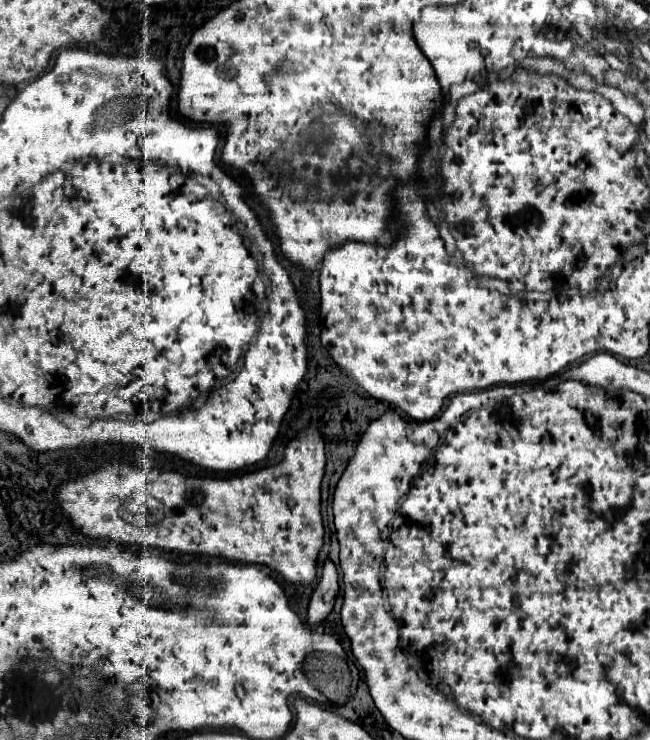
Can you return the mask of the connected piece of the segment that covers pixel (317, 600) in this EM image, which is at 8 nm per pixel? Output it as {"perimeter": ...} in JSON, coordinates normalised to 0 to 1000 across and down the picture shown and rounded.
{"perimeter":[[[502,758],[498,774],[492,780],[492,788],[489,788],[489,793],[477,809],[477,820],[474,820],[474,845],[480,850],[492,847],[502,839],[502,834],[511,828],[520,799],[523,799],[520,769],[511,758]]]}

